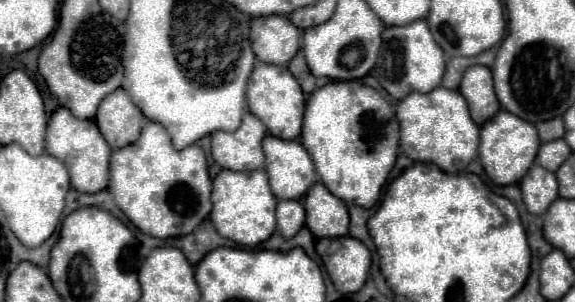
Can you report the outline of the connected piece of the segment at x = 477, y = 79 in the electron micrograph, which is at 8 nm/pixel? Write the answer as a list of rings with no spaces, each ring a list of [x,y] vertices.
[[[471,66],[465,70],[459,92],[465,96],[471,118],[475,124],[485,124],[493,114],[499,112],[499,102],[493,92],[493,76],[487,66]]]

